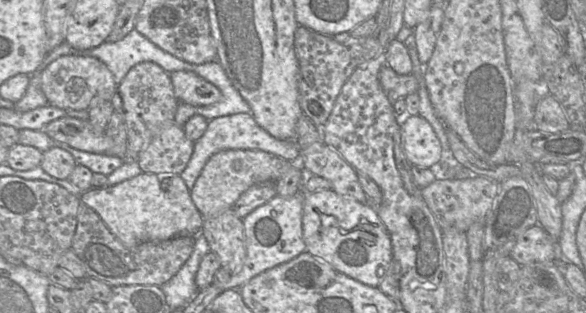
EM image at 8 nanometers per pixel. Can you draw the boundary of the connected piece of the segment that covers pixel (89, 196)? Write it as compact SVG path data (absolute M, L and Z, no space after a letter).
M140 173L108 188L88 188L83 191L81 205L93 210L111 234L128 248L148 241L195 237L204 222L185 182L176 174Z

